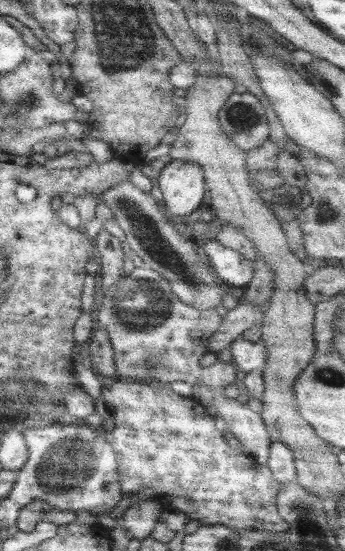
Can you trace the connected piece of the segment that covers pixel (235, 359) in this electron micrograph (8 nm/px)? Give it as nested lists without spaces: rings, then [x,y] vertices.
[[[238,337],[231,343],[232,363],[234,367],[248,374],[254,369],[264,369],[266,361],[265,345],[259,340],[251,342]]]

